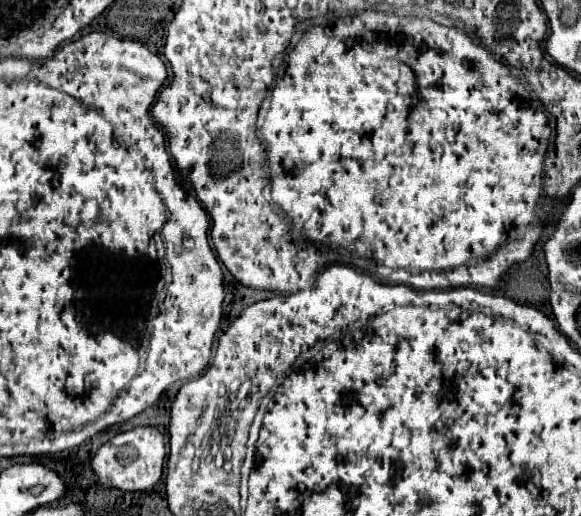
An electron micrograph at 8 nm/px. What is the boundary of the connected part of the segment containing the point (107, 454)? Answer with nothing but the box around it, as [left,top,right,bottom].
[91,426,165,490]

